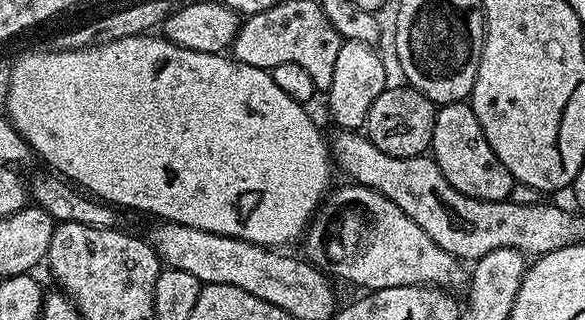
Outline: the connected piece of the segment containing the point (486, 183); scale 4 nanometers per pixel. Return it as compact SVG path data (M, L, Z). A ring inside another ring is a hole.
M468 101L452 102L438 109L431 157L443 176L447 176L449 183L459 188L463 196L488 202L504 202L513 193L513 173L503 165L499 156L495 156L491 144L487 144L487 136L483 136L483 128L479 128L479 120Z

